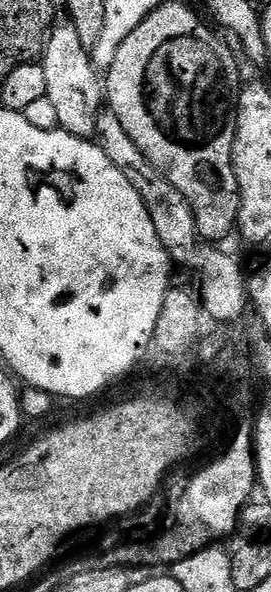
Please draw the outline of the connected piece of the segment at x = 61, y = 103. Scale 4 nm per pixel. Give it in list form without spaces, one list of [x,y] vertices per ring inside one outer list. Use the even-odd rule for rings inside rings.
[[[72,25],[56,26],[48,43],[46,44],[45,54],[42,56],[41,64],[47,76],[48,98],[55,105],[58,126],[73,136],[81,138],[92,138],[97,127],[97,115],[105,101],[105,90],[101,75],[95,71],[95,67],[88,55],[88,46],[82,43],[81,35],[77,33],[77,29]]]

